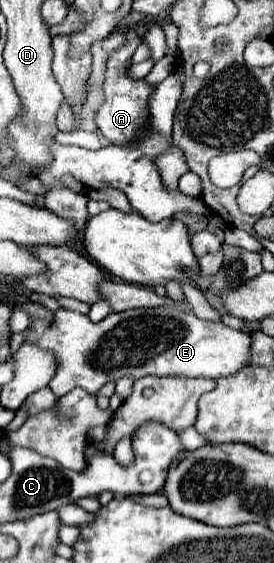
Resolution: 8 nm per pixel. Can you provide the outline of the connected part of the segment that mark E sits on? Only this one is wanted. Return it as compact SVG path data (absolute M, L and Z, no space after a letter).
M34 302L22 308L34 318L26 330L26 342L52 350L58 360L56 376L50 382L50 390L58 398L74 388L96 394L106 382L116 382L122 376L202 376L216 380L250 364L252 338L248 332L228 328L222 322L200 320L196 314L188 314L178 306L112 312L98 324L90 322L84 314L64 308L50 312Z

